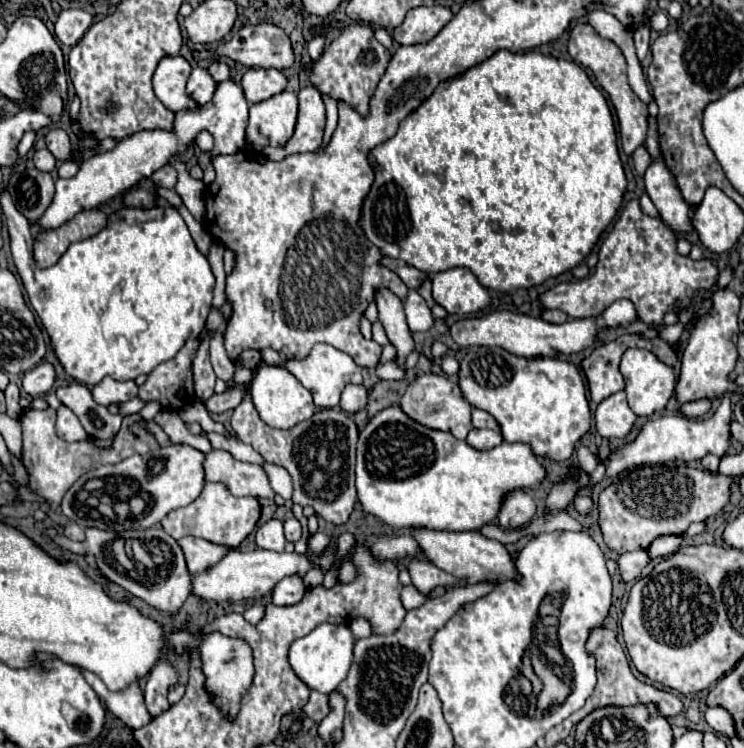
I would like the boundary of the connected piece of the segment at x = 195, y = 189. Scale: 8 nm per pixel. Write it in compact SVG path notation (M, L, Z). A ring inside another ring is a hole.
M170 159L170 163L178 171L178 183L176 183L174 191L180 195L182 203L188 207L192 217L202 223L204 221L204 195L202 195L204 193L204 183L192 179L184 163L180 163L176 159Z

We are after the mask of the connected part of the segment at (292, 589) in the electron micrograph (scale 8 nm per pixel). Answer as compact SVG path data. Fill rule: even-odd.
M284 577L272 591L274 605L294 605L306 593L306 587L300 577Z

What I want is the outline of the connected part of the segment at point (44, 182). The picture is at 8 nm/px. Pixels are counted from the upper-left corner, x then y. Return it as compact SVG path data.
M36 167L14 171L8 181L8 191L14 197L14 205L28 221L38 221L54 197L54 177L42 173Z

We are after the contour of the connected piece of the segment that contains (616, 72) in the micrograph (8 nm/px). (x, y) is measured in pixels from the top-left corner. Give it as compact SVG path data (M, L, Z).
M578 23L572 33L570 33L570 41L568 41L568 53L570 57L592 69L596 81L602 85L602 89L610 95L610 101L616 109L618 115L618 123L620 123L620 141L622 141L622 149L626 155L632 155L636 147L640 147L646 139L646 129L648 129L648 109L646 105L636 97L636 93L630 89L628 85L628 77L626 77L626 59L620 51L620 47L610 41L610 39L602 39L594 27L590 23Z

